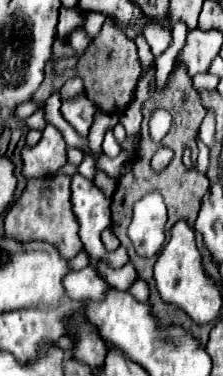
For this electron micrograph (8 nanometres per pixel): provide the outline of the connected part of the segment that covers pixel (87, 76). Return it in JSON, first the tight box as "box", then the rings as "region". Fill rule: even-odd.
{"box":[33,20,141,112],"region":[[[105,20],[101,34],[91,42],[89,50],[87,50],[89,58],[81,58],[77,64],[77,70],[65,70],[63,74],[49,74],[45,76],[41,88],[33,94],[35,102],[45,102],[55,90],[59,90],[63,86],[63,82],[67,82],[73,74],[81,76],[85,80],[85,94],[87,98],[103,112],[121,112],[127,106],[127,100],[133,98],[133,88],[137,84],[137,76],[141,74],[141,64],[137,58],[137,46],[133,46],[133,42],[129,42],[119,30],[113,28],[111,20]]]}

